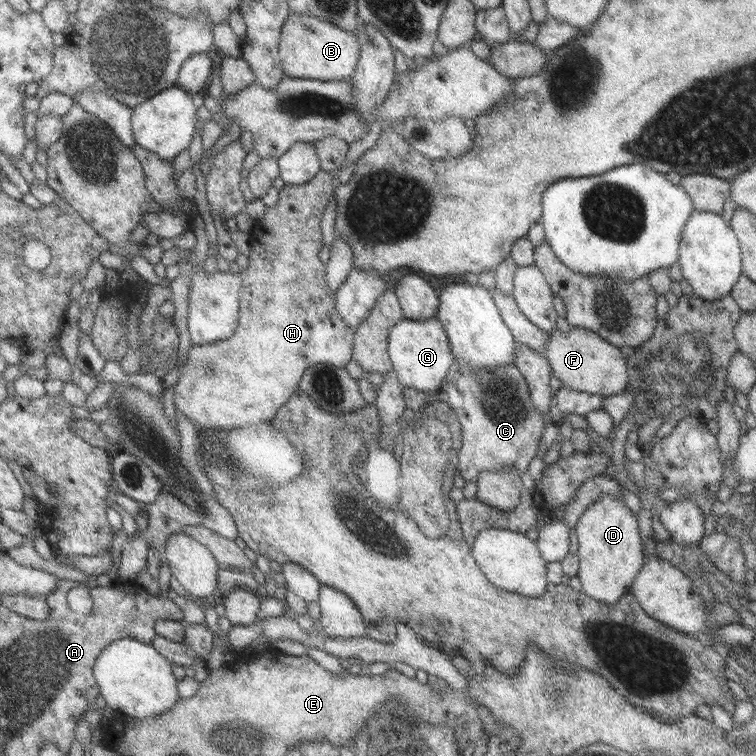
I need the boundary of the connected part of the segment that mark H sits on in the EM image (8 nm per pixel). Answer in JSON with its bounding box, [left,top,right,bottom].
[175,171,356,430]

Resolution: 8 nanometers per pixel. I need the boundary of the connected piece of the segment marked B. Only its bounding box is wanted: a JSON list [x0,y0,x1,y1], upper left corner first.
[280,12,362,82]

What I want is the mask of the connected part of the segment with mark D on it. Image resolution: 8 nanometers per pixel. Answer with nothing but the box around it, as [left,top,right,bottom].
[573,495,645,604]

